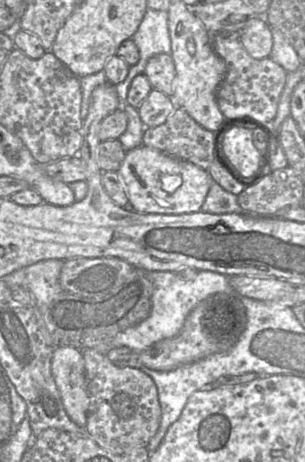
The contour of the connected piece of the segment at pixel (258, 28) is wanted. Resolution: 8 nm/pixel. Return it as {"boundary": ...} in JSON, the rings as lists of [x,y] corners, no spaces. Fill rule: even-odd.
{"boundary":[[[264,17],[249,20],[238,33],[238,37],[251,57],[262,59],[270,56],[273,37]]]}

